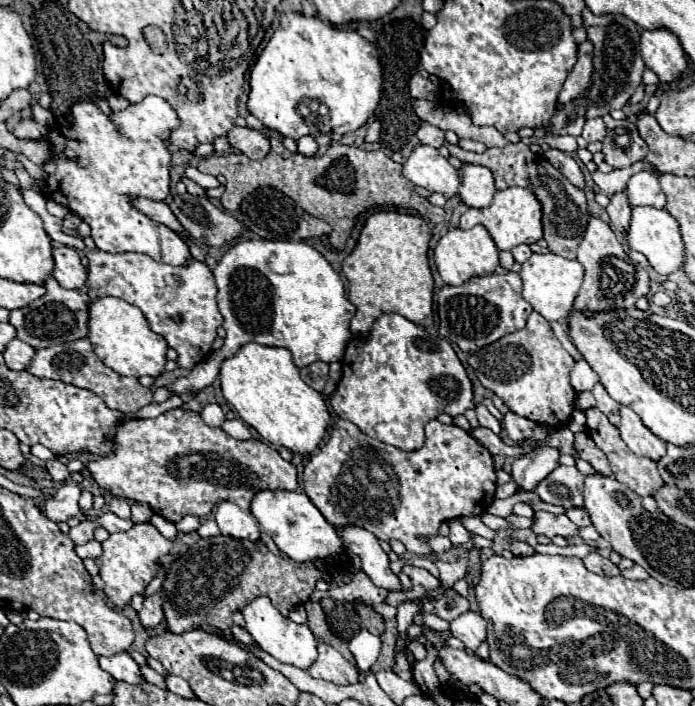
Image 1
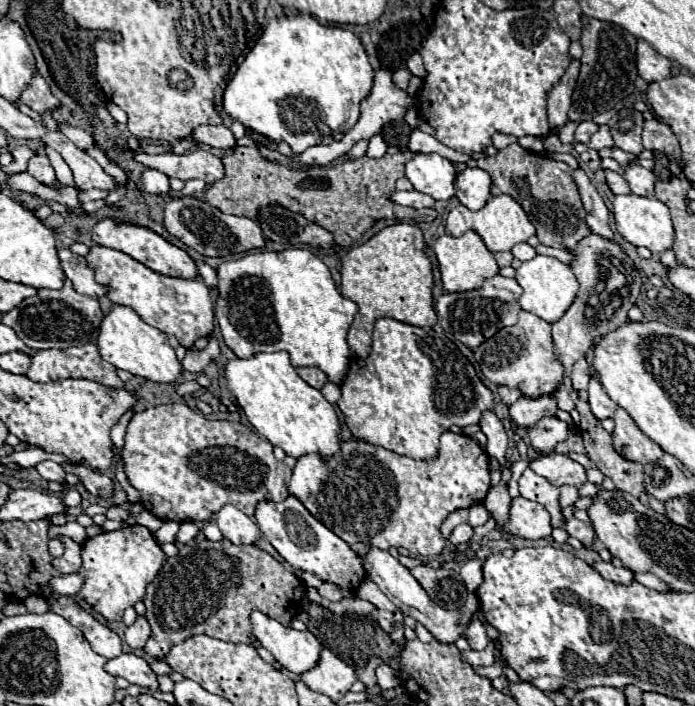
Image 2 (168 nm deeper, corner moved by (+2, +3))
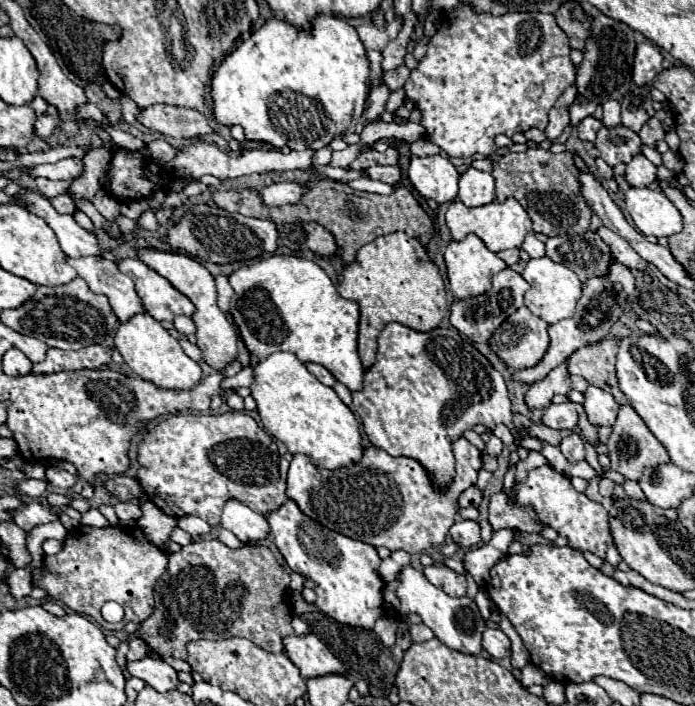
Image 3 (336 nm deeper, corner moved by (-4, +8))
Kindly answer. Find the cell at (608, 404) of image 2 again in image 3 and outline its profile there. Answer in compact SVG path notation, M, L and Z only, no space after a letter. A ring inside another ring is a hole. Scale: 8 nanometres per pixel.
M591 385L585 391L585 403L583 403L583 407L585 407L585 413L587 413L589 421L595 427L601 427L601 425L613 425L615 423L617 411L619 411L621 405L607 391Z

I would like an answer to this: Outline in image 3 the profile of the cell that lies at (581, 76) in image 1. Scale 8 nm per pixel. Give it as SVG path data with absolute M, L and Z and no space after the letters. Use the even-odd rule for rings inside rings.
M569 85L561 93L561 97L555 101L553 109L549 111L549 125L545 129L547 139L551 139L551 141L557 139L563 133L563 129L569 125L569 105L575 101L575 97L577 97L577 87Z

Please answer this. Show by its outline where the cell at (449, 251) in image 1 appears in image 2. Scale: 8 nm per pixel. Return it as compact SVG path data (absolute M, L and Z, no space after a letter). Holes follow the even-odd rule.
M465 232L459 238L455 238L451 234L441 236L435 244L435 254L439 260L439 270L441 270L441 280L443 280L445 292L477 290L487 278L499 274L499 266L493 258L493 254L487 250L483 240L475 232Z

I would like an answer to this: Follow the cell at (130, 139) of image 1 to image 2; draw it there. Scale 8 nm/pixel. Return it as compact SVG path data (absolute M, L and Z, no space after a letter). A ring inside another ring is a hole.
M105 218L105 220L99 220L97 226L93 228L93 240L97 244L101 244L101 246L107 246L107 248L113 248L113 250L129 254L133 260L145 264L147 268L151 268L157 274L173 276L173 278L195 278L197 276L197 266L189 258L189 254L185 250L173 246L171 242L161 238L159 234L151 232L149 228L129 226L125 222L117 222L113 218Z

